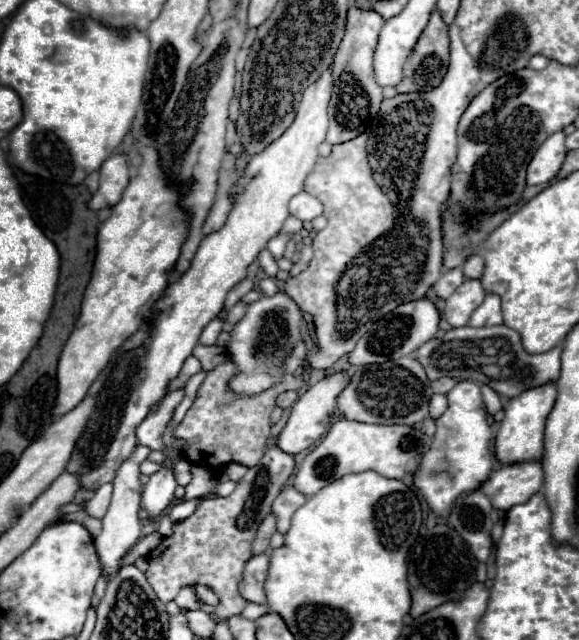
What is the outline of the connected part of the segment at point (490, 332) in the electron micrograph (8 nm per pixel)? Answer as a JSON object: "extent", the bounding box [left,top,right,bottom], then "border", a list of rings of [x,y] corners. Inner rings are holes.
{"extent":[415,327,559,397],"border":[[[457,327],[449,329],[443,339],[431,339],[423,347],[415,351],[415,357],[419,363],[423,363],[427,377],[431,381],[441,379],[443,375],[453,379],[469,379],[479,381],[495,389],[499,395],[515,397],[519,391],[525,391],[527,387],[537,387],[539,383],[557,381],[559,377],[559,347],[553,347],[547,353],[531,355],[523,351],[519,333],[505,327]]]}

